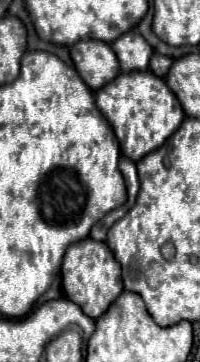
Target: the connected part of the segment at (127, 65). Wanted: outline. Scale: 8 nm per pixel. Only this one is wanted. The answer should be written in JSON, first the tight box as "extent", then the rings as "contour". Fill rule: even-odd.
{"extent":[111,29,153,73],"contour":[[[137,29],[127,31],[127,35],[121,35],[115,43],[111,43],[111,49],[115,51],[115,55],[119,59],[123,73],[149,69],[149,59],[153,55],[153,49],[139,35]]]}

